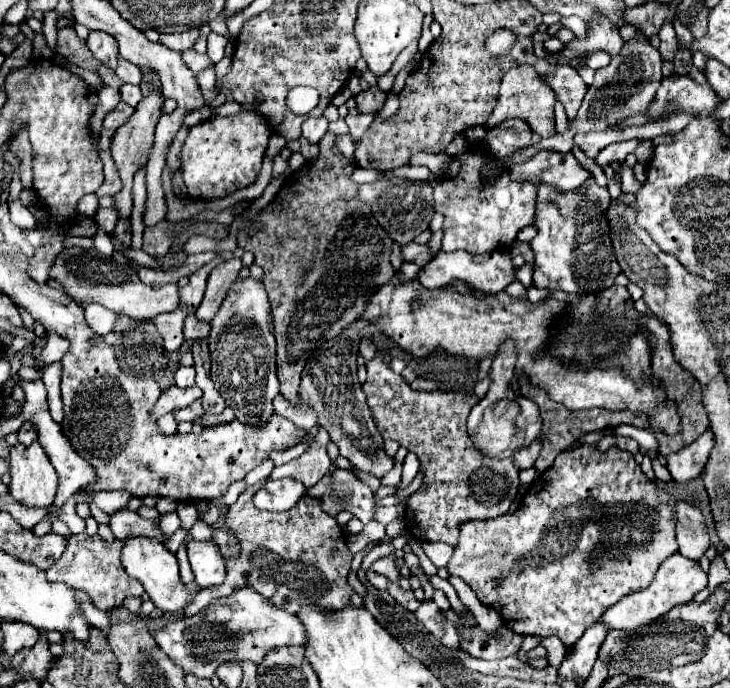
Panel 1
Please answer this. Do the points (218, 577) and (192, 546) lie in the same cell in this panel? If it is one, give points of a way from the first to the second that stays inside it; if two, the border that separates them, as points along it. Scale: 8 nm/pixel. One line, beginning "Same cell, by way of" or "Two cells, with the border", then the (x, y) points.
Same cell, by way of (211, 577), (208, 556)

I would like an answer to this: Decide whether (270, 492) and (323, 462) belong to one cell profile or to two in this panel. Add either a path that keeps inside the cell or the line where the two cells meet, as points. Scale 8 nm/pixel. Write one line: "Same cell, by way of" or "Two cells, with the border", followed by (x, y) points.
Two cells, with the border (269, 479), (279, 480), (284, 479), (285, 477), (292, 477), (293, 479), (304, 482), (304, 484), (306, 484), (308, 488)

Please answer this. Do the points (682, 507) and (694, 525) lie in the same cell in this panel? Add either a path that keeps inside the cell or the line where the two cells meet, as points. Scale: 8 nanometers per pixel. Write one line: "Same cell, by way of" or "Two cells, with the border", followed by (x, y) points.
Same cell, by way of (685, 522)

